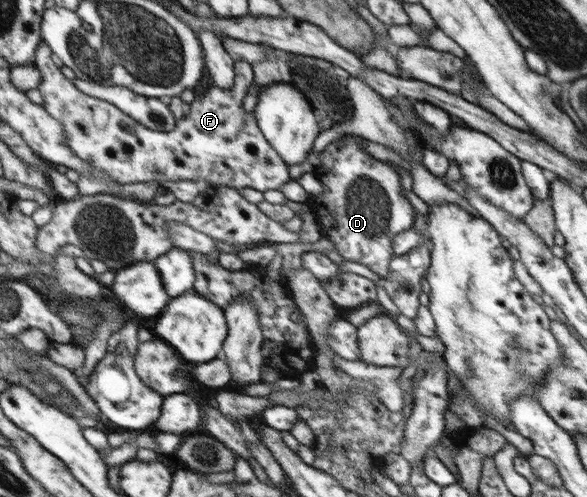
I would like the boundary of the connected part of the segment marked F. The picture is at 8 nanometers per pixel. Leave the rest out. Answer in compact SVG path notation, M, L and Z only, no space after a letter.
M41 40L35 52L35 66L43 78L37 86L44 96L42 106L62 123L68 148L88 162L94 172L108 174L120 185L202 179L210 185L252 188L262 193L280 190L292 180L288 166L259 129L254 113L243 109L244 97L254 81L250 63L235 61L236 79L232 88L210 87L207 93L198 95L189 113L176 121L174 130L158 131L136 122L110 102L78 90L50 56L52 49Z

